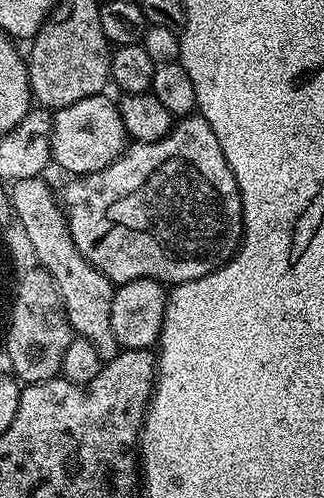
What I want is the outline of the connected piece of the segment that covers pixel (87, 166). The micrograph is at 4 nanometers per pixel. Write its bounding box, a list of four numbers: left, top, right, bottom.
[51,92,127,176]

